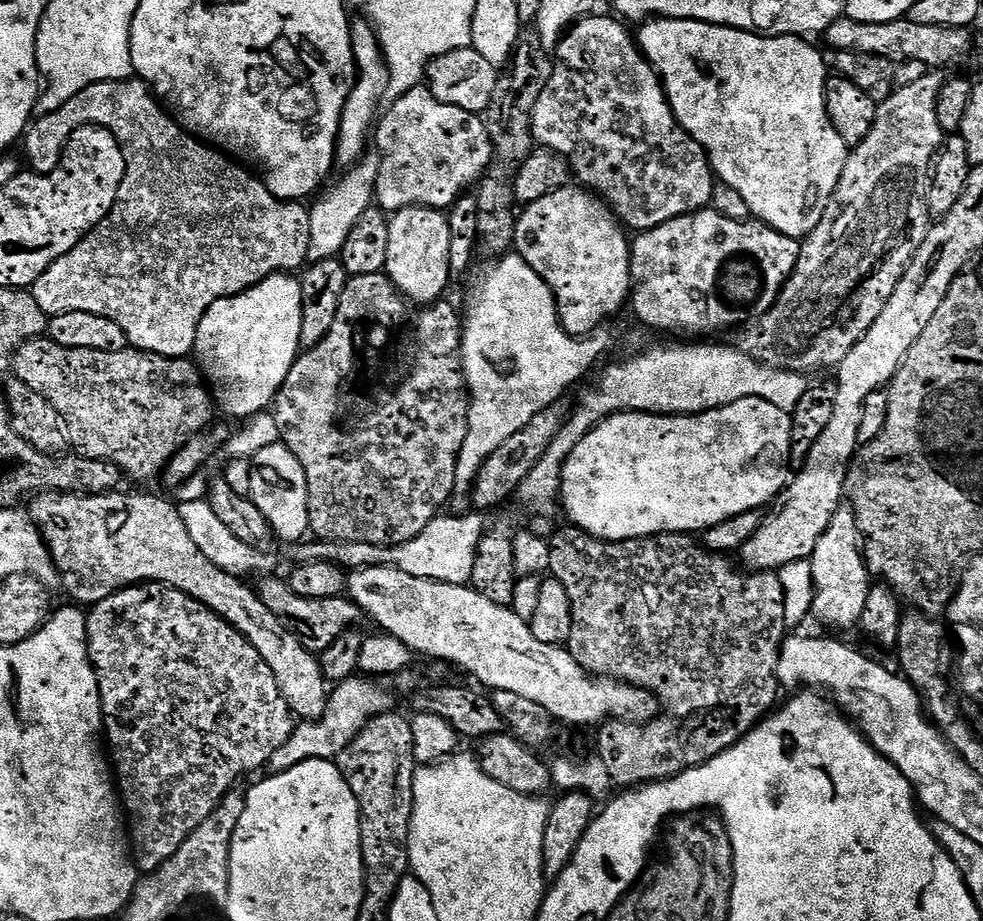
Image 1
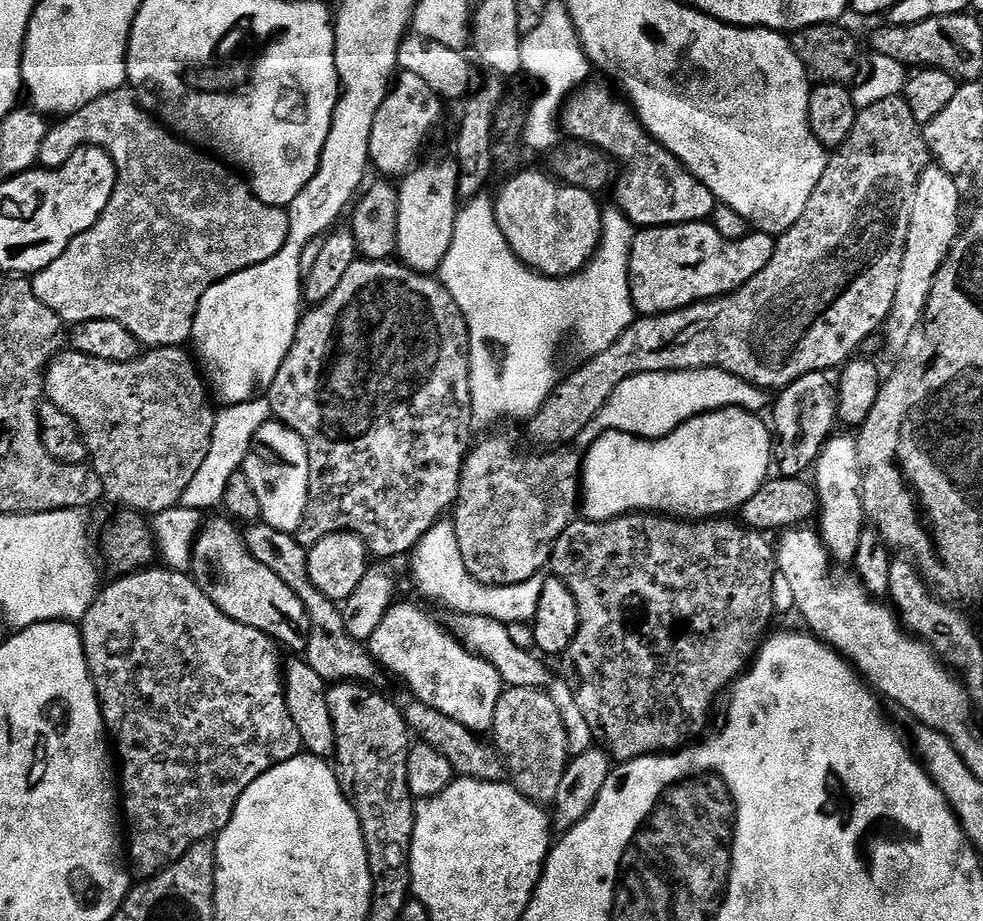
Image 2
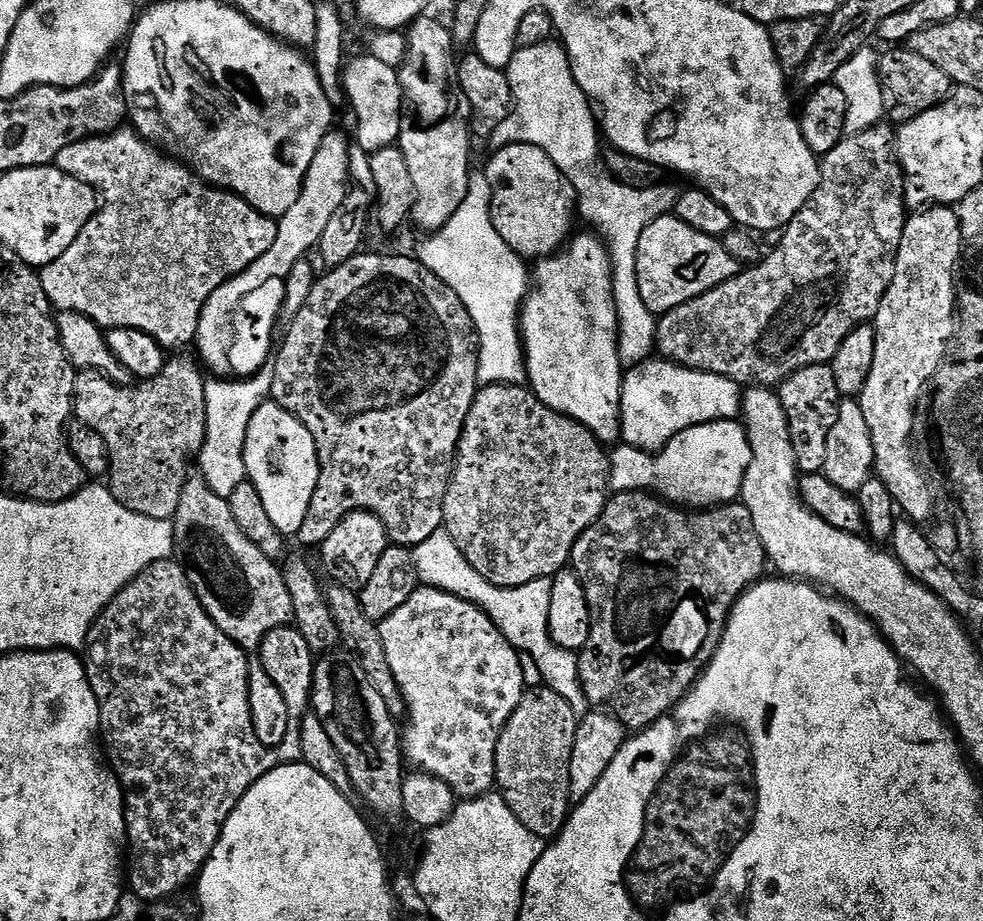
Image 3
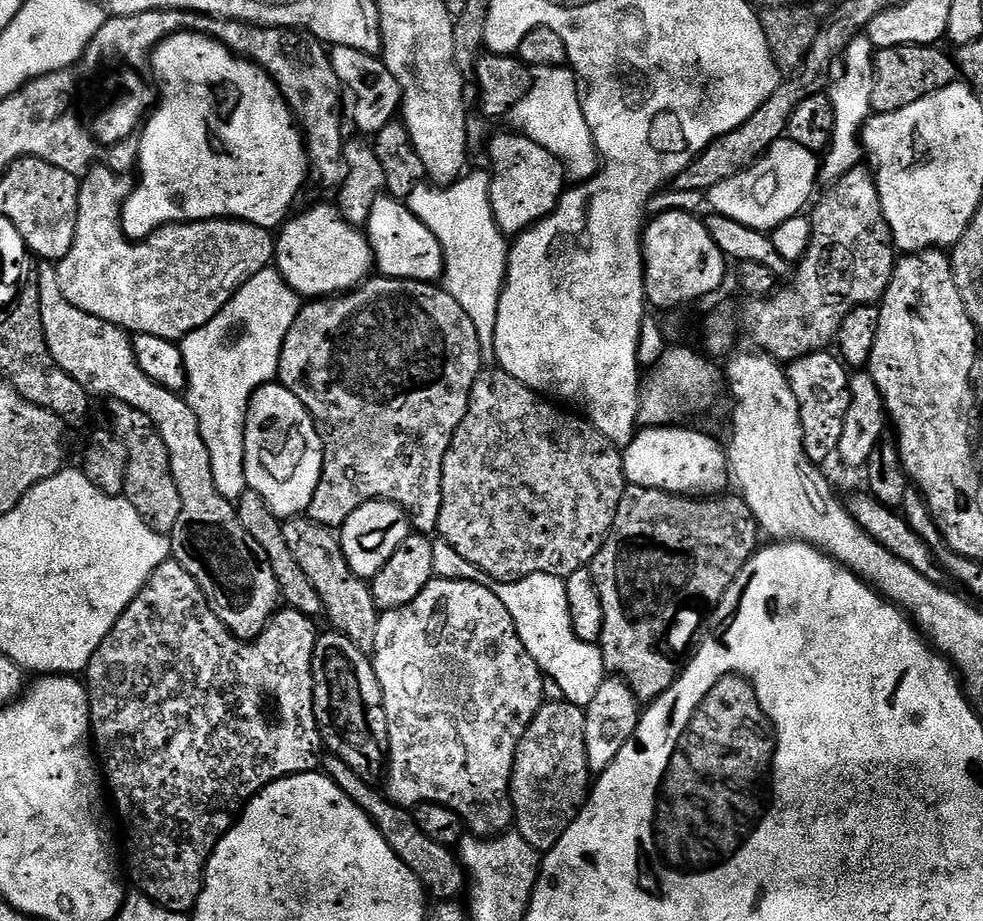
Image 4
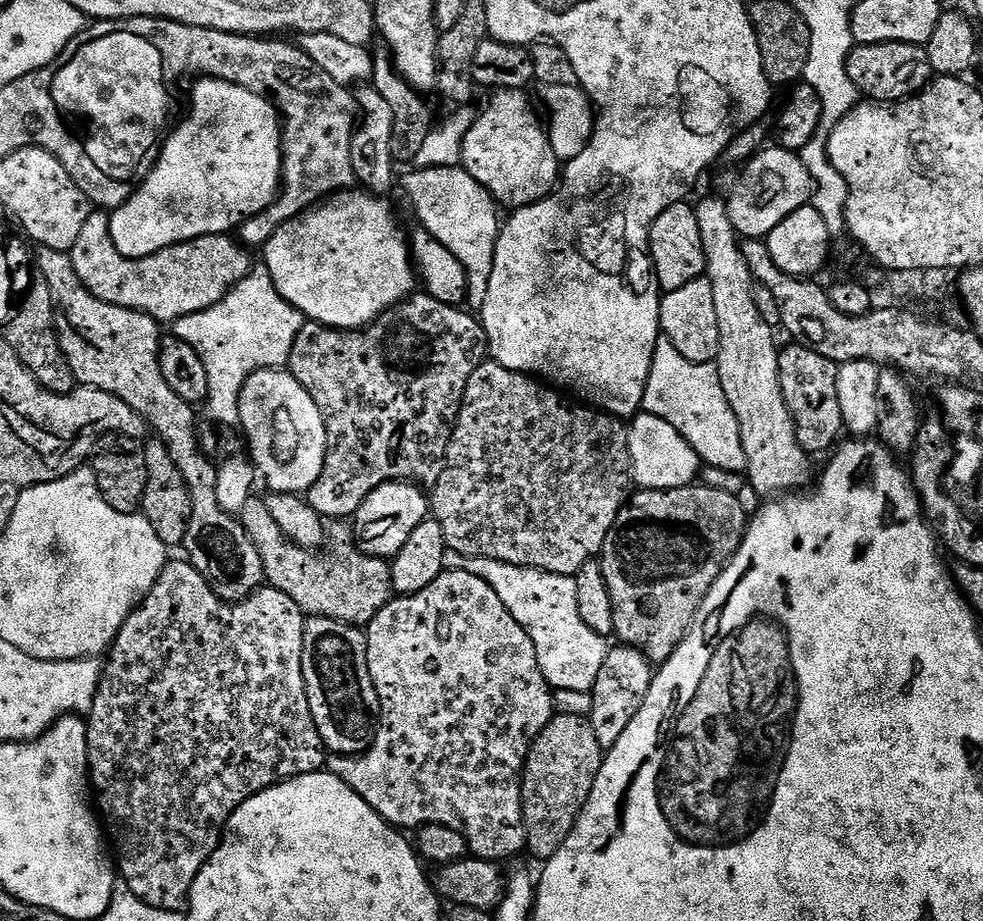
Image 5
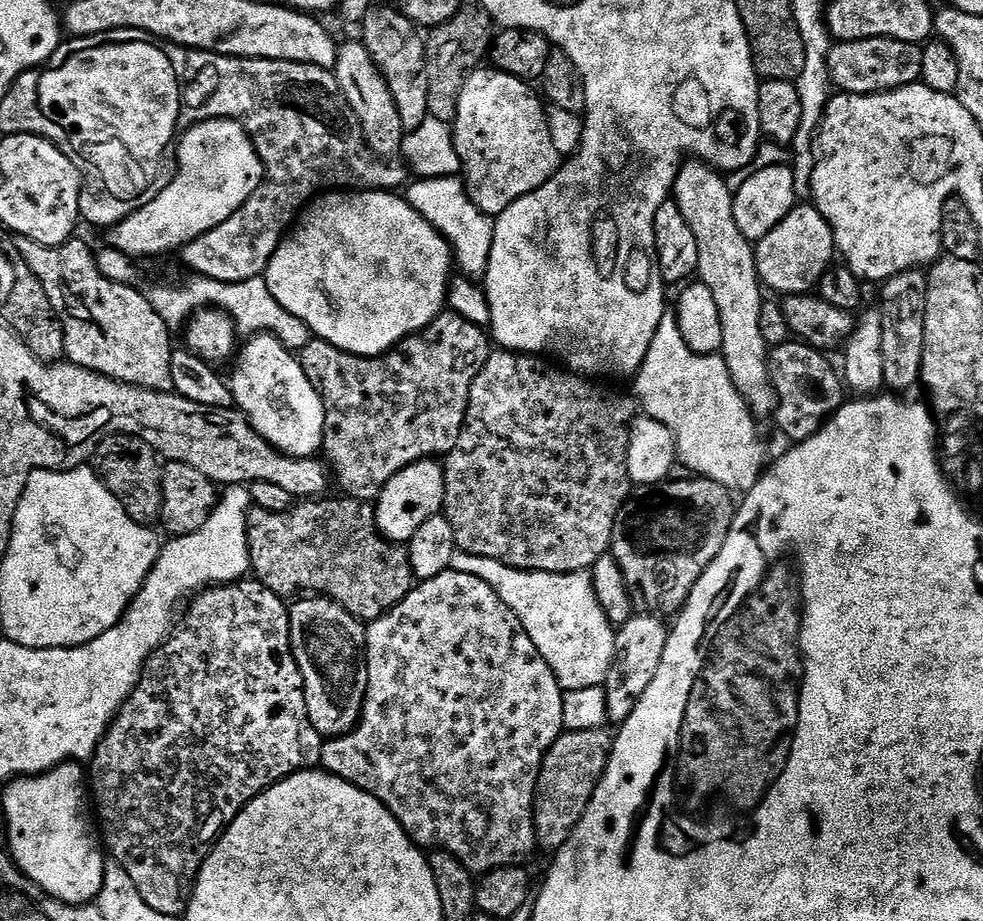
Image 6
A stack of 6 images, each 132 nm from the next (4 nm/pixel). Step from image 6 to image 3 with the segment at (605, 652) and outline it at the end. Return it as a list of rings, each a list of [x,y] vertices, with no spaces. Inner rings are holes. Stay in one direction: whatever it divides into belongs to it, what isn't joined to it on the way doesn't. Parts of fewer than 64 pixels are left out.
[[[443,530],[430,534],[426,542],[412,548],[412,564],[416,568],[416,578],[421,585],[449,592],[458,598],[469,600],[472,604],[477,604],[495,622],[498,630],[502,630],[504,637],[529,661],[532,659],[536,663],[536,668],[544,679],[541,681],[546,682],[547,687],[553,688],[558,694],[562,694],[566,702],[570,702],[577,718],[589,711],[588,695],[580,685],[580,662],[577,653],[562,650],[562,646],[558,646],[550,638],[548,619],[551,579],[535,580],[517,588],[494,586],[486,582],[486,578],[482,578],[482,574],[478,574],[478,570],[470,566],[470,562],[466,562],[454,538],[450,538],[450,534]]]

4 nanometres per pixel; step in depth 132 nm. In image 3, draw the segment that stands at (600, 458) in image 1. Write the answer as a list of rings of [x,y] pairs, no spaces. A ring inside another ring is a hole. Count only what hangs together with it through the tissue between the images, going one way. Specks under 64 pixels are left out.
[[[739,419],[715,420],[682,430],[655,454],[631,446],[616,450],[610,456],[613,493],[645,491],[688,510],[707,510],[739,501],[752,461],[751,438]]]

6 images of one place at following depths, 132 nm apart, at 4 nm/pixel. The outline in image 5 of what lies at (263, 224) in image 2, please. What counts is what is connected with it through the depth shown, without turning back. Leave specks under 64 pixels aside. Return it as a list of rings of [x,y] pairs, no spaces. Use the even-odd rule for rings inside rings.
[[[89,211],[78,233],[78,242],[74,242],[70,255],[82,286],[102,302],[144,312],[164,326],[186,314],[198,314],[214,306],[254,267],[253,253],[228,234],[194,238],[146,258],[131,260],[114,246],[108,229],[109,219],[107,211]]]

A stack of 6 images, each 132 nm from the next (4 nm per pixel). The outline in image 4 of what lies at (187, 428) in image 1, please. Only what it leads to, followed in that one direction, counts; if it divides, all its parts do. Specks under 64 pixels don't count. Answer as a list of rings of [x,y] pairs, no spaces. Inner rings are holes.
[[[117,400],[111,401],[107,406],[109,407],[108,416],[112,419],[111,431],[128,451],[128,469],[122,493],[123,499],[128,500],[130,506],[134,506],[134,510],[138,510],[138,514],[142,514],[142,522],[146,522],[146,526],[150,526],[150,530],[171,534],[174,530],[174,522],[178,522],[178,514],[182,514],[182,498],[178,494],[178,486],[174,486],[174,474],[170,474],[170,454],[162,442],[160,433],[152,425],[150,418],[146,418],[146,414],[134,410],[134,406],[126,406]]]

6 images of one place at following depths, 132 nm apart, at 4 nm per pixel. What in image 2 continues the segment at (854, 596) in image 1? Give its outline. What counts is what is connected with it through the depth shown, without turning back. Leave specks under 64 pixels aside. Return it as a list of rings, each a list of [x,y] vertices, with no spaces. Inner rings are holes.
[[[833,435],[824,441],[824,449],[814,465],[816,499],[818,501],[818,531],[820,539],[833,561],[851,565],[856,559],[858,538],[866,527],[864,503],[862,502],[862,470],[857,437]]]

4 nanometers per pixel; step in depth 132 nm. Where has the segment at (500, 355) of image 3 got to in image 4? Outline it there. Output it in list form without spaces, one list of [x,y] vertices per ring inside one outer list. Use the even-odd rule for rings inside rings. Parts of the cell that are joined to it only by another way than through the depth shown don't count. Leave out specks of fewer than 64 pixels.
[[[487,171],[461,175],[453,184],[433,186],[421,182],[407,193],[406,205],[433,232],[444,251],[443,287],[470,314],[474,330],[478,330],[480,350],[494,353],[494,326],[498,322],[500,291],[508,273],[509,241],[492,213],[488,197],[490,176]]]

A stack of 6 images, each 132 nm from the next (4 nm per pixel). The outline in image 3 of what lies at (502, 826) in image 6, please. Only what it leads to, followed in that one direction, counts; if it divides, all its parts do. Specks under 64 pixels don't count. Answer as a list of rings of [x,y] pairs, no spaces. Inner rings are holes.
[[[427,586],[417,587],[416,592],[410,594],[410,598],[406,598],[406,602],[402,602],[402,606],[398,606],[398,610],[394,610],[394,614],[379,621],[379,626],[382,634],[382,646],[386,646],[386,659],[390,661],[390,670],[394,670],[396,684],[404,696],[406,721],[408,720],[408,725],[403,725],[402,728],[402,751],[405,761],[413,769],[428,772],[431,776],[436,776],[446,782],[446,786],[450,786],[456,792],[457,797],[471,798],[489,795],[496,783],[495,750],[498,747],[499,735],[502,734],[506,722],[510,722],[510,714],[514,714],[514,710],[518,710],[518,702],[522,702],[526,691],[525,661],[522,659],[521,653],[504,637],[502,630],[498,630],[495,622],[477,604],[472,604],[469,600],[463,600],[449,592]]]

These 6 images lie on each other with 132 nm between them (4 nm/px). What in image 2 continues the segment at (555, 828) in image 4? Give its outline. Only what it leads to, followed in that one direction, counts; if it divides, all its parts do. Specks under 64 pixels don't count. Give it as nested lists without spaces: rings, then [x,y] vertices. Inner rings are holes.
[[[505,687],[494,710],[490,733],[493,745],[507,767],[507,779],[528,800],[551,806],[558,798],[558,786],[570,759],[566,726],[554,706],[554,698],[542,688]]]

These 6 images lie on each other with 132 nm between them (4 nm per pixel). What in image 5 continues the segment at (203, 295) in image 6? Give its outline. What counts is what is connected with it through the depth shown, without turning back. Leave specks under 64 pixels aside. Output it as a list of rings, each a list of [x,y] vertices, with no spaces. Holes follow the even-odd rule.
[[[262,262],[257,263],[248,276],[242,278],[242,282],[231,288],[214,306],[198,314],[186,314],[174,321],[175,336],[194,346],[194,350],[198,350],[198,358],[202,358],[202,366],[206,366],[206,378],[210,381],[206,409],[208,408],[208,416],[214,423],[234,429],[239,425],[242,386],[254,373],[261,372],[264,368],[283,369],[287,365],[294,338],[298,338],[304,323],[304,313],[286,302],[286,298],[282,298],[274,286],[274,278],[270,278],[270,270]]]

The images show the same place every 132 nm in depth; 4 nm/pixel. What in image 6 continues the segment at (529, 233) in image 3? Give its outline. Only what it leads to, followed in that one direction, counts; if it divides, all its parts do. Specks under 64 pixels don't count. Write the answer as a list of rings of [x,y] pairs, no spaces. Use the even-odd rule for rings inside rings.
[[[481,66],[468,75],[460,91],[452,134],[461,158],[464,190],[478,210],[493,218],[518,202],[518,198],[541,188],[562,163],[558,146],[554,146],[554,138],[550,138],[545,101],[541,93],[532,88],[535,87],[529,81],[514,78],[493,66]]]

